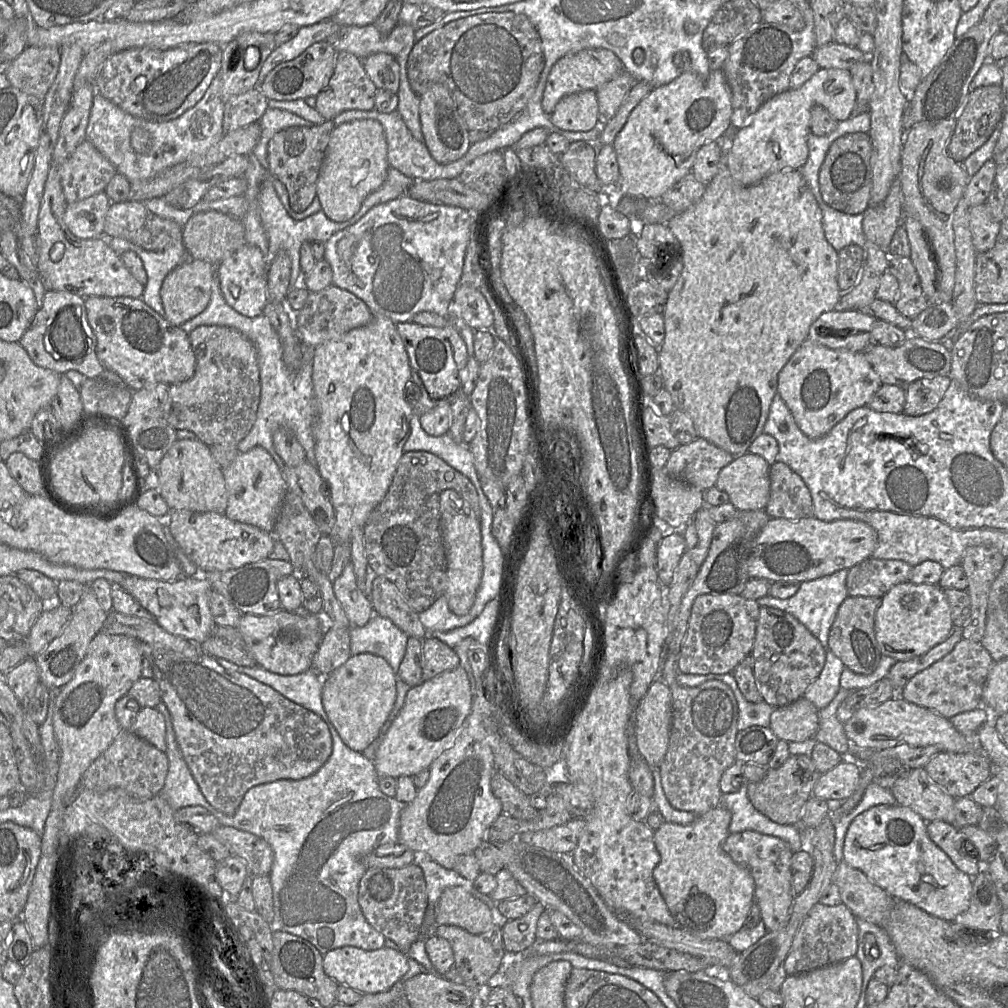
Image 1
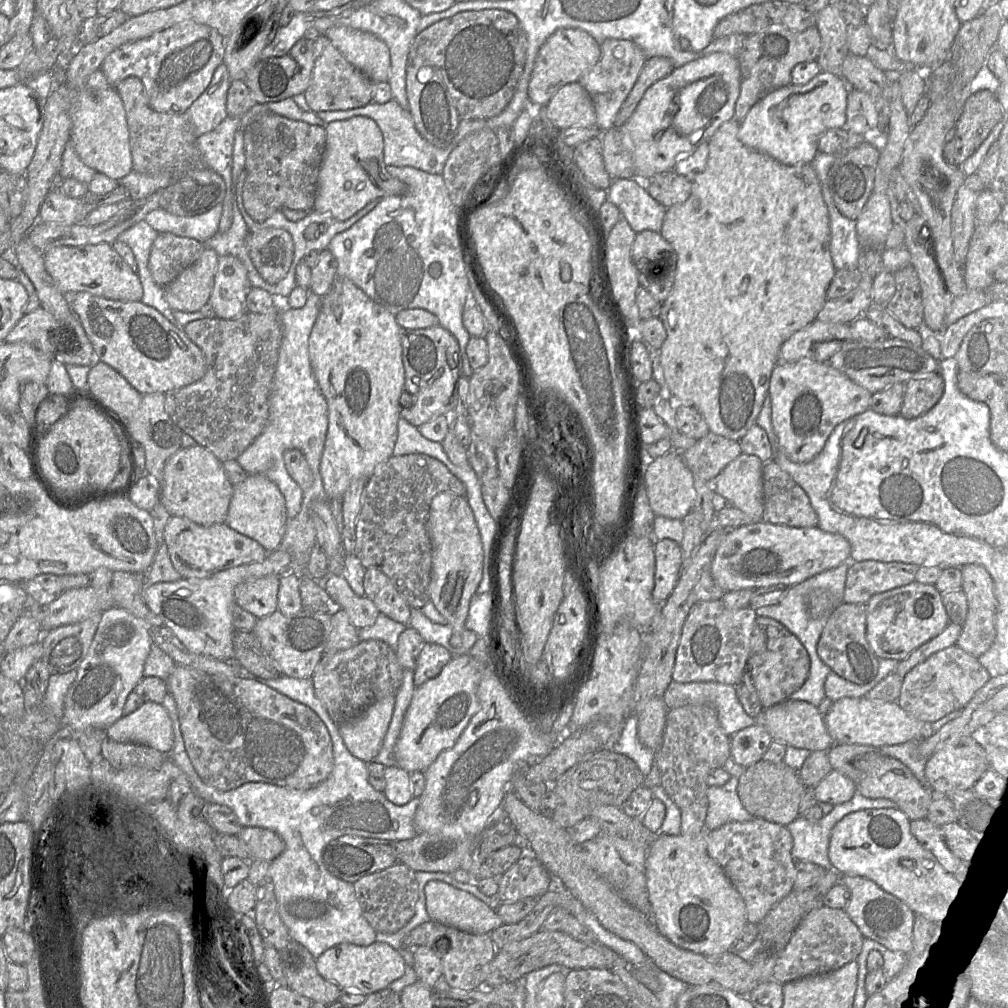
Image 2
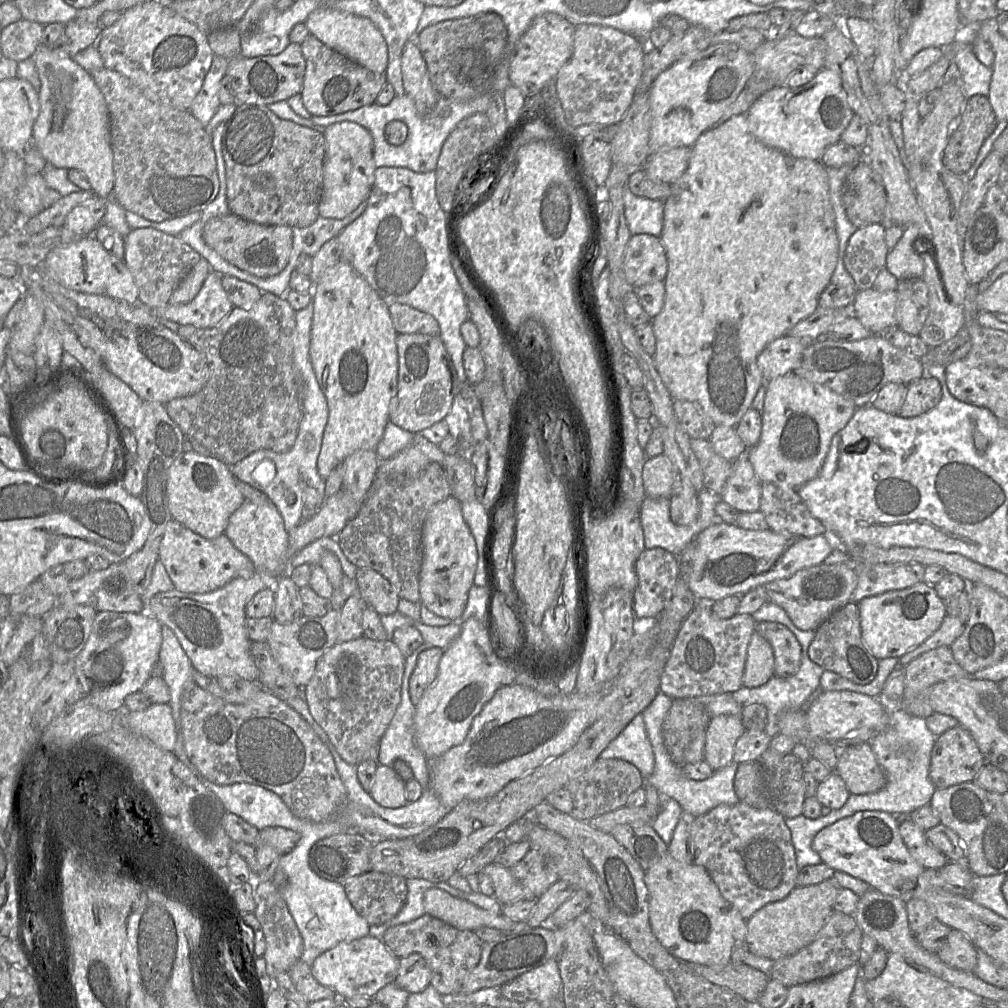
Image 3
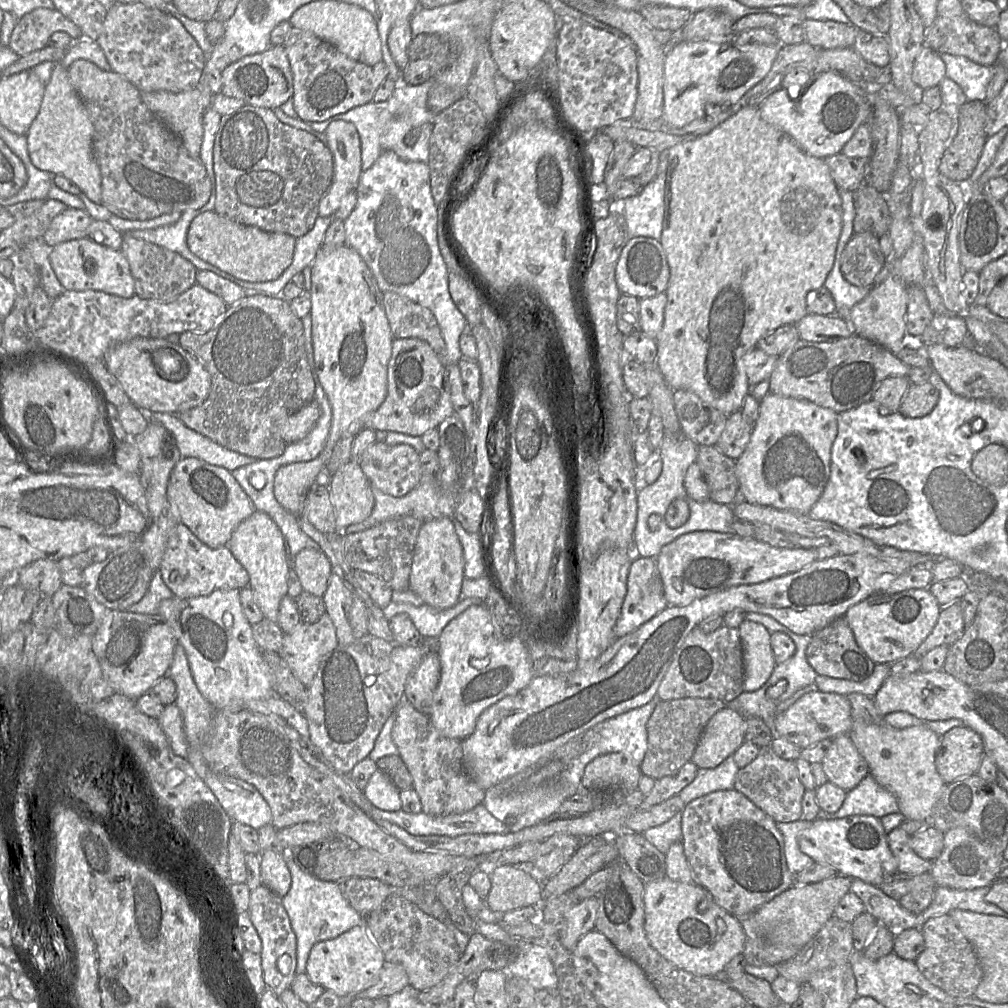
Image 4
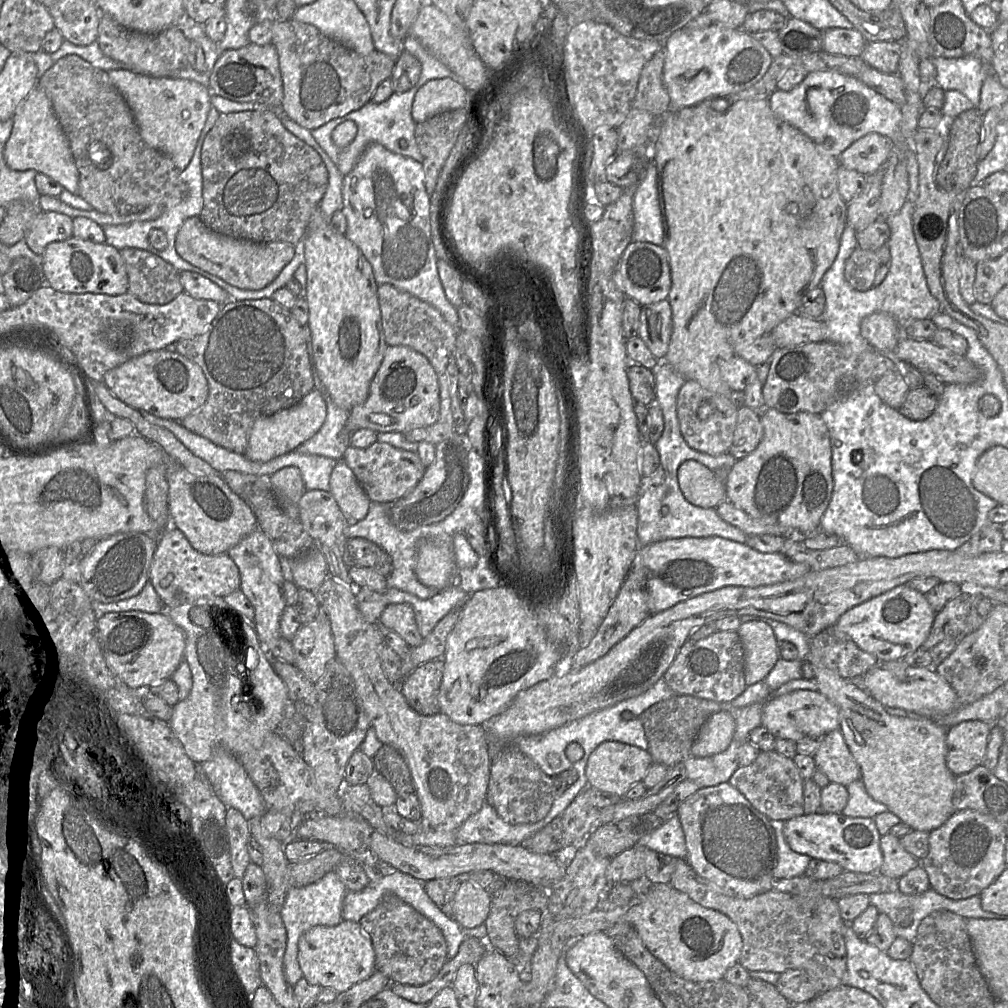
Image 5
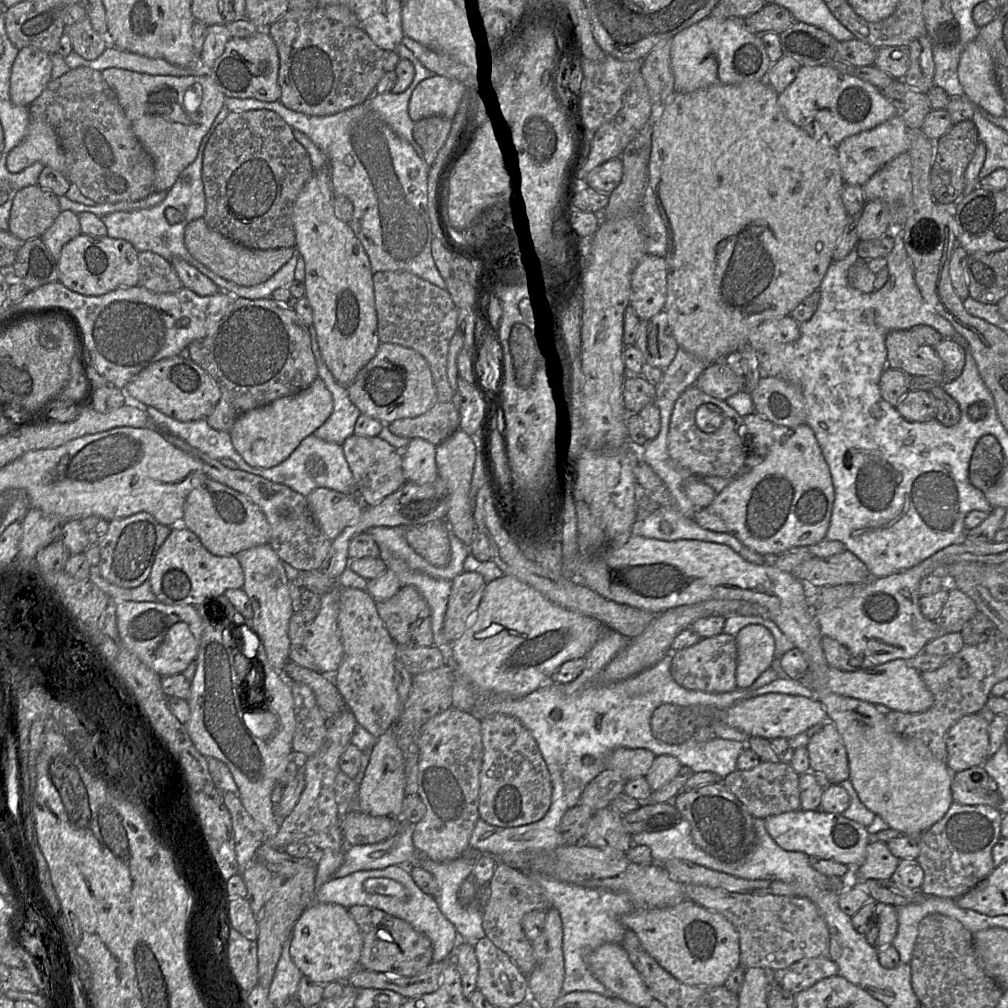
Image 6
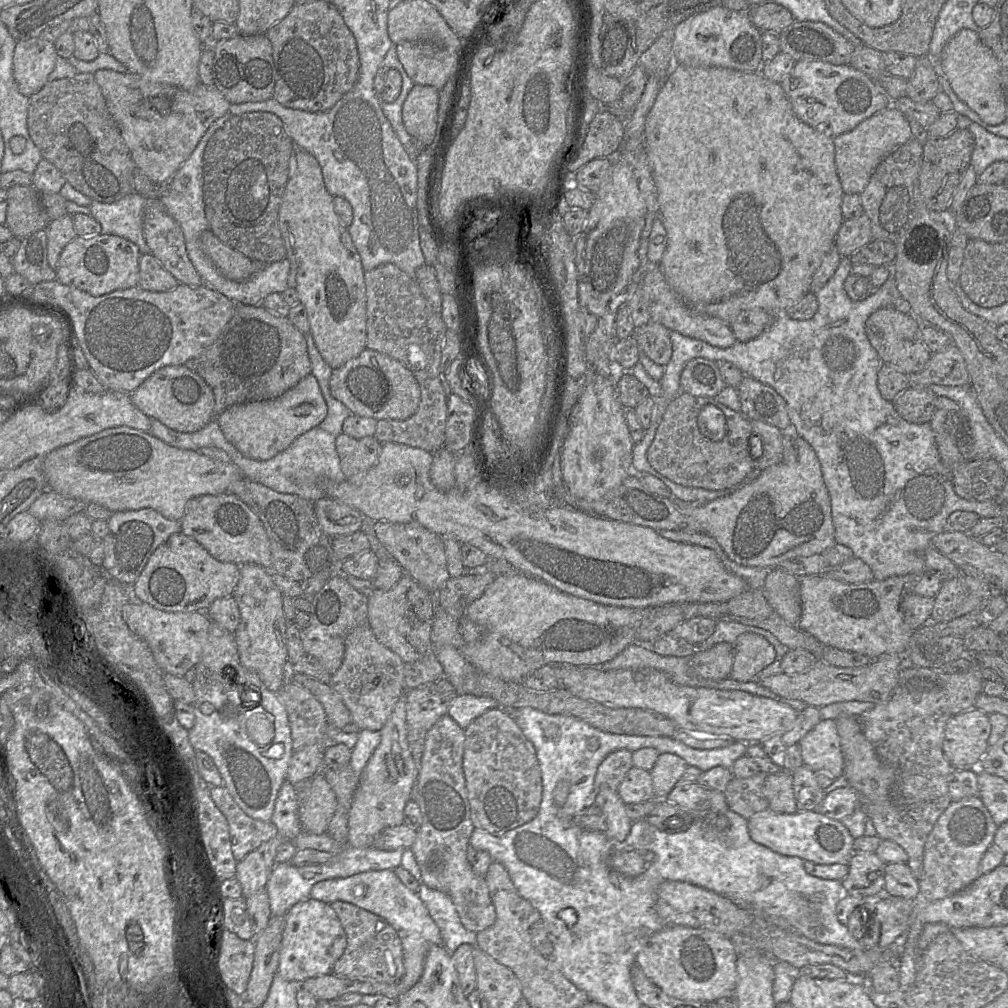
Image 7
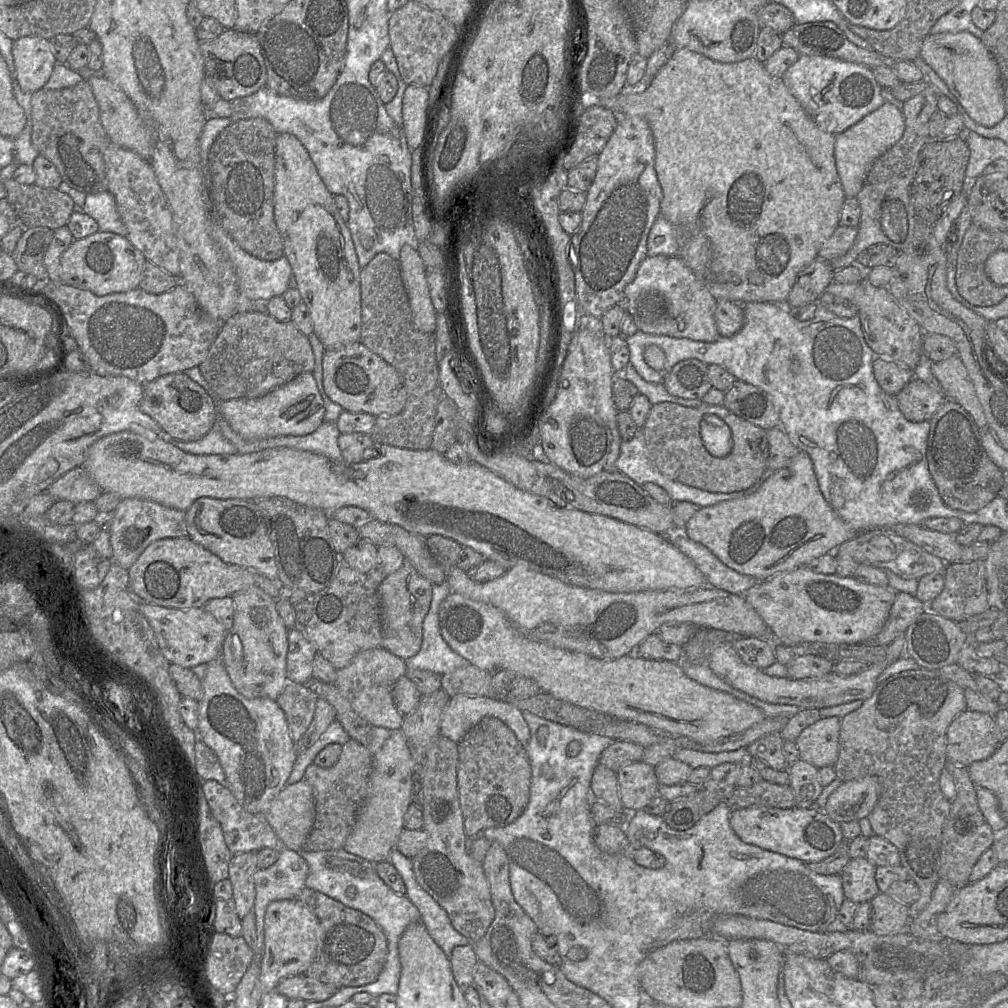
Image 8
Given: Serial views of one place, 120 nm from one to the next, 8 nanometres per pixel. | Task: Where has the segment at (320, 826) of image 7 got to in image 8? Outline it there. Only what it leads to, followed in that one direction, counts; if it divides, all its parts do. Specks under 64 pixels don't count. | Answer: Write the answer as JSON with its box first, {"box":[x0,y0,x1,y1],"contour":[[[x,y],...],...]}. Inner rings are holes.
{"box":[264,778,315,851],"contour":[[[304,778],[287,784],[270,802],[264,817],[281,846],[301,851],[315,820],[312,786]]]}

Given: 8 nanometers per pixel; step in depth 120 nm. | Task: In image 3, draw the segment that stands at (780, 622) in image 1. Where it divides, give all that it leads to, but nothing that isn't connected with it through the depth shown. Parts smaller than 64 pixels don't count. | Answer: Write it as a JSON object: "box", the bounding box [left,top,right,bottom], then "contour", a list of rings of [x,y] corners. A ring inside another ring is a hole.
{"box":[755,623,801,678],"contour":[[[756,623],[755,631],[771,645],[774,654],[774,675],[788,678],[795,675],[801,664],[801,645],[795,635],[783,624]]]}

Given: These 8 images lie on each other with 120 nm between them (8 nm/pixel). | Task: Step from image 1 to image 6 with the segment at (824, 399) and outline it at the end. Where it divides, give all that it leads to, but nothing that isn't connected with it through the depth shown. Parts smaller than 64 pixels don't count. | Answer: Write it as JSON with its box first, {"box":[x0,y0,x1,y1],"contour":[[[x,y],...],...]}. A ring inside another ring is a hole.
{"box":[707,423,834,554],"contour":[[[806,423],[796,427],[774,425],[773,443],[764,459],[717,493],[707,510],[719,516],[744,546],[760,554],[775,554],[792,547],[808,547],[826,537],[834,488],[828,465],[813,430]]]}

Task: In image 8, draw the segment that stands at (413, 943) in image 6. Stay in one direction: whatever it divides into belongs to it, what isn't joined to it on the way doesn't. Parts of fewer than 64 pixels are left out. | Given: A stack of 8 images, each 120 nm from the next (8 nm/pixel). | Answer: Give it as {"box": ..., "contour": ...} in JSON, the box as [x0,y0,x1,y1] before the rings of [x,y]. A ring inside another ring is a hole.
{"box":[297,887,388,988],"contour":[[[309,887],[301,890],[297,900],[319,920],[316,956],[304,975],[337,988],[363,986],[377,981],[388,952],[387,938],[380,926],[361,911]]]}

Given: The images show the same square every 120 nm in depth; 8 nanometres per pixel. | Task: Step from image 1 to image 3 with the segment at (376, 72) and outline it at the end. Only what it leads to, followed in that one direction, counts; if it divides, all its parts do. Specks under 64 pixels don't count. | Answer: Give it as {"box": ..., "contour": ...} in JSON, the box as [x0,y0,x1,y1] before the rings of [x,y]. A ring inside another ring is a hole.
{"box":[304,6,387,72],"contour":[[[322,6],[312,11],[304,24],[311,35],[351,61],[374,72],[386,72],[387,44],[379,29],[369,19]]]}

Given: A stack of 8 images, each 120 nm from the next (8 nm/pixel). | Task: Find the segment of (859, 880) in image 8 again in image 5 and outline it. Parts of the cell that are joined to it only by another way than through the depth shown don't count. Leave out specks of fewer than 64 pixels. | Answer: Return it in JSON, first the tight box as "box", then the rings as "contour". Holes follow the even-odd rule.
{"box":[878,833,921,879],"contour":[[[887,833],[880,837],[880,849],[883,862],[878,874],[899,879],[908,871],[921,866],[920,860],[908,853],[899,842],[899,838]]]}

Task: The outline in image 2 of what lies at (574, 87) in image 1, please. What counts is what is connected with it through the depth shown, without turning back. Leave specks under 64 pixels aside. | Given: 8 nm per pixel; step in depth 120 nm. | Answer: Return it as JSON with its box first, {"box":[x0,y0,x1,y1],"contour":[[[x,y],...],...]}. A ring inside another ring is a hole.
{"box":[528,28,600,108],"contour":[[[560,28],[539,48],[528,84],[528,98],[536,108],[545,107],[564,85],[579,82],[600,58],[600,42],[579,28]]]}

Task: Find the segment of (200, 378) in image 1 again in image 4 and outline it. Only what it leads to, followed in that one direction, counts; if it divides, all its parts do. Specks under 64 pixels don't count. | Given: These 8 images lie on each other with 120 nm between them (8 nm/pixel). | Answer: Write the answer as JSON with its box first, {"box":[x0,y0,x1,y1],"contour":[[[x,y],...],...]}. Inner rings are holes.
{"box":[176,294,315,460],"contour":[[[262,294],[247,295],[238,302],[229,305],[211,330],[206,333],[183,332],[178,335],[178,341],[181,347],[193,353],[203,363],[210,375],[210,391],[207,398],[200,405],[176,414],[181,421],[188,428],[240,454],[260,460],[273,459],[282,455],[286,449],[287,443],[278,434],[278,423],[284,422],[288,417],[314,401],[315,390],[315,383],[307,362],[302,322],[291,309],[289,301],[281,296],[271,297]]]}

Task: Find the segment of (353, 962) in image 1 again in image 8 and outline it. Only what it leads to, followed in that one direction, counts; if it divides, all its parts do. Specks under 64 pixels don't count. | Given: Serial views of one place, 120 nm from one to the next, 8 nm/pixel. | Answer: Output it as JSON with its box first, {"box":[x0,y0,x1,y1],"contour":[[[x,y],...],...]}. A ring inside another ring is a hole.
{"box":[261,899,319,996],"contour":[[[297,899],[270,902],[264,916],[264,951],[261,958],[262,996],[275,990],[281,979],[304,974],[311,965],[319,944],[319,920]]]}

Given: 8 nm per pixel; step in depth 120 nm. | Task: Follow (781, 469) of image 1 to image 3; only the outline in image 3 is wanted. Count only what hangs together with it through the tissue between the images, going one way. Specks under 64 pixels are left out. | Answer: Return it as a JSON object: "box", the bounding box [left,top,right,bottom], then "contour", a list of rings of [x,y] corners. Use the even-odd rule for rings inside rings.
{"box":[759,483,826,538],"contour":[[[762,483],[759,511],[774,532],[807,538],[826,533],[825,526],[810,513],[798,490]]]}

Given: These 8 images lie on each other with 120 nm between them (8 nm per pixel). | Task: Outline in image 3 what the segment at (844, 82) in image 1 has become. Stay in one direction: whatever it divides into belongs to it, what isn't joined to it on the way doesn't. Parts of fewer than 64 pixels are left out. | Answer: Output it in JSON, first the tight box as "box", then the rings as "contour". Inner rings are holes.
{"box":[745,68,854,161],"contour":[[[822,68],[802,86],[792,88],[783,84],[766,91],[754,101],[745,114],[751,133],[765,145],[794,157],[820,161],[825,149],[840,140],[854,112],[848,104],[840,77],[834,71]]]}

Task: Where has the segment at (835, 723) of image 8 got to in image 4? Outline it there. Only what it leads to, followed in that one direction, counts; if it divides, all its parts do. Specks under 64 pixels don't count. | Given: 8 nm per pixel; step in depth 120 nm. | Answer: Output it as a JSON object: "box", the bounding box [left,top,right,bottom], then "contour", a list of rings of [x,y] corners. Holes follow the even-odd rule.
{"box":[821,734,869,792],"contour":[[[840,734],[831,740],[821,765],[828,781],[846,792],[869,774],[867,762],[848,734]]]}

